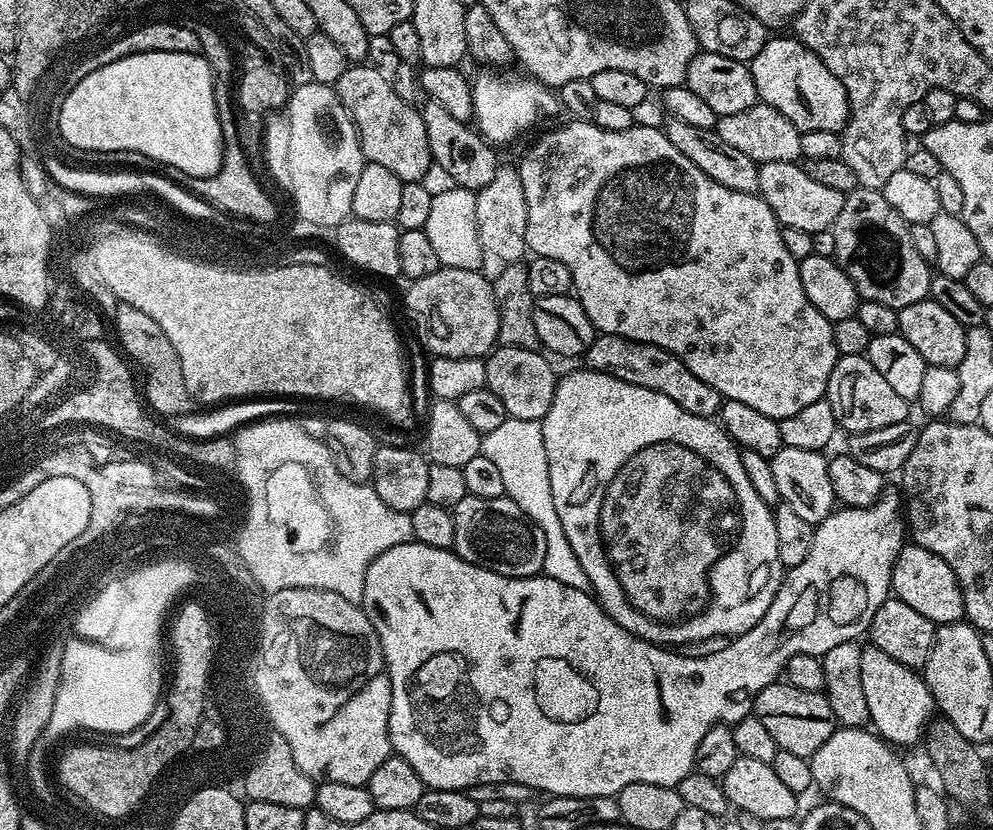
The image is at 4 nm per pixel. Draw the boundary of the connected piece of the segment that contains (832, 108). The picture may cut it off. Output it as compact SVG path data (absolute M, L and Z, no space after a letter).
M773 35L750 61L757 97L794 122L801 132L830 130L843 133L849 113L847 90L808 47L788 36Z

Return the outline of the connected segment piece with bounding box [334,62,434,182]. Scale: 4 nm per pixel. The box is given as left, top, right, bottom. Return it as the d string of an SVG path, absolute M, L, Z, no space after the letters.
M356 62L353 63L349 68L342 74L342 78L334 86L338 95L340 95L340 101L346 106L346 110L352 116L352 120L356 123L356 133L360 139L360 145L362 146L362 154L364 155L365 161L370 164L377 164L378 166L386 166L386 170L392 171L399 180L405 182L420 182L425 179L424 175L428 171L433 171L434 165L432 163L432 155L430 154L430 138L426 138L426 122L424 121L421 111L413 103L403 100L396 92L395 83L391 79L384 77L382 73L376 68L371 68L371 63L368 62Z

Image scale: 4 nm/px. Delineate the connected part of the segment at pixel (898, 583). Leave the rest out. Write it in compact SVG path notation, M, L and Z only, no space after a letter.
M905 543L896 556L890 592L895 599L918 610L918 614L931 620L933 625L954 624L965 619L962 590L958 578L954 578L954 570L950 570L938 554L930 554L930 550L917 544Z

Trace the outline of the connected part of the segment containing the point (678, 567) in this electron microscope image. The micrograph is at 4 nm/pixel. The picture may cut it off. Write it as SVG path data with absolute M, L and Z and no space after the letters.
M583 371L568 372L565 376L563 373L557 379L554 402L550 402L550 410L544 415L542 423L554 510L558 510L558 522L562 522L566 542L586 572L591 591L598 597L601 608L613 618L623 617L623 612L629 608L640 616L661 620L664 624L652 624L638 632L641 640L661 646L692 644L695 640L712 640L715 636L735 638L749 632L762 614L770 610L770 602L774 602L774 594L778 594L786 570L778 558L778 530L772 517L773 509L751 486L742 466L741 449L736 447L715 419L682 410L682 406L678 406L678 402L670 402L666 394L622 382L605 372Z

